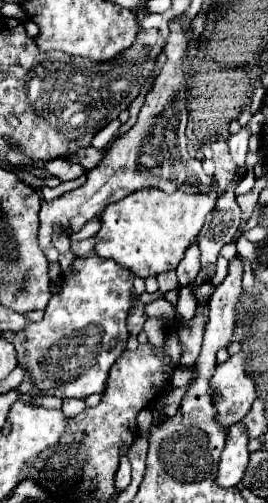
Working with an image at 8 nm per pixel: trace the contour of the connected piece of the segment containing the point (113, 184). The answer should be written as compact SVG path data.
M179 22L171 24L171 36L165 46L167 62L161 74L155 80L153 90L147 94L145 104L139 112L135 126L117 138L107 150L105 158L99 166L87 172L87 182L81 188L65 192L55 200L45 200L41 204L41 230L39 230L39 246L43 252L51 246L53 224L61 224L69 232L79 232L81 226L93 216L101 214L105 206L119 202L131 192L141 188L159 188L165 192L187 192L201 194L207 192L213 184L213 178L203 172L201 162L189 162L191 156L187 152L187 88L185 88L185 70L191 66L191 60L197 54L197 44L191 44L191 50L185 52L185 46L191 44L191 30L183 32Z

